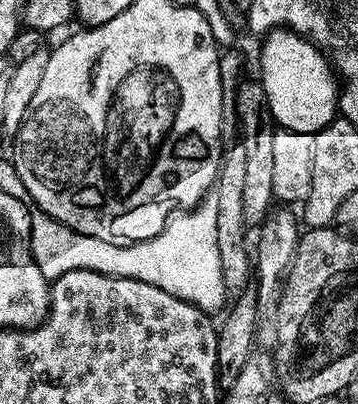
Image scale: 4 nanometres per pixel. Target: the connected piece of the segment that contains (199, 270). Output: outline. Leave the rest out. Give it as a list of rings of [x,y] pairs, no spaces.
[[[213,196],[204,198],[192,209],[168,218],[163,223],[163,231],[157,236],[144,242],[126,244],[85,236],[39,212],[31,220],[31,255],[35,257],[37,268],[41,268],[41,272],[49,280],[60,278],[65,276],[65,272],[74,270],[141,280],[212,316],[218,315],[219,309],[224,309],[229,298],[221,280],[221,252],[217,250],[217,200]]]

